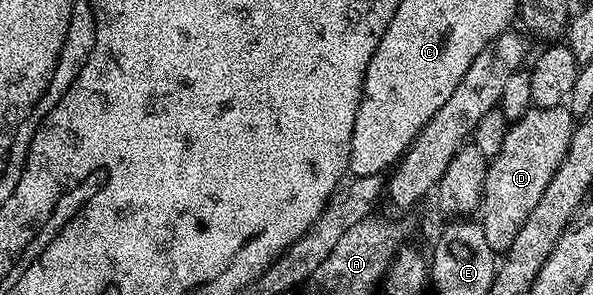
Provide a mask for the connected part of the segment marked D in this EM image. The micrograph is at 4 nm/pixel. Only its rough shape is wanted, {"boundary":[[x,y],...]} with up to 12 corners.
{"boundary":[[532,107],[487,166],[485,243],[507,252],[576,124]]}

